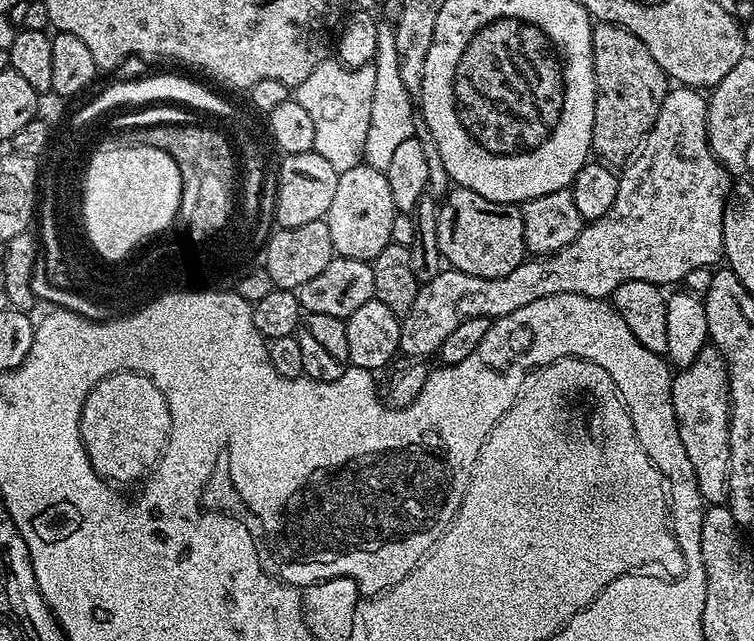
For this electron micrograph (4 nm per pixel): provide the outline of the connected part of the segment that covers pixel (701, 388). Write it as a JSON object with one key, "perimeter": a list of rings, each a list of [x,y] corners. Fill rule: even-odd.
{"perimeter":[[[705,346],[690,362],[672,377],[674,418],[678,422],[678,438],[686,446],[686,455],[694,466],[698,490],[705,505],[724,504],[728,499],[728,467],[730,466],[730,434],[728,433],[728,368],[718,349]]]}

